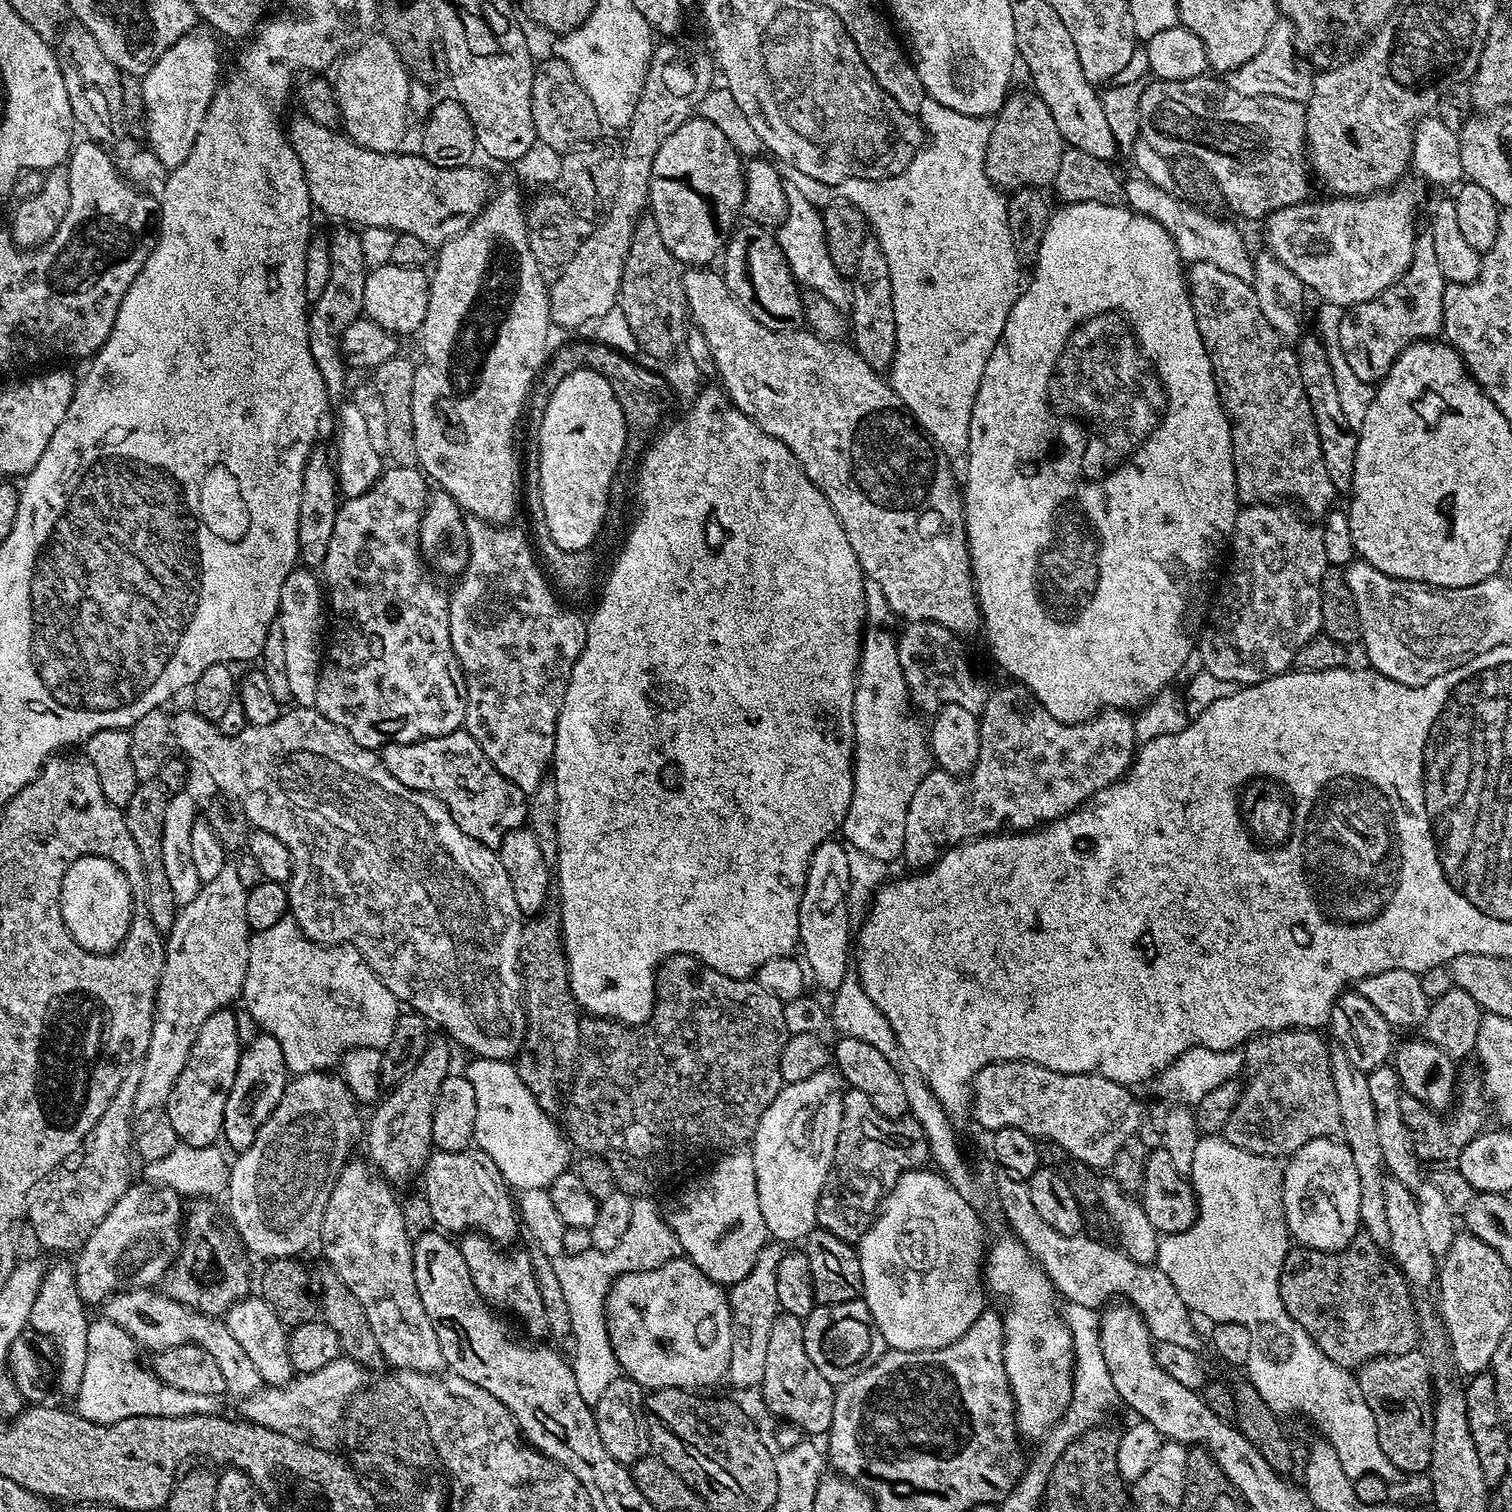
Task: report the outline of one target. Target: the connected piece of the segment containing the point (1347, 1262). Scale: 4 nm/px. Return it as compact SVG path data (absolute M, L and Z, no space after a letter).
M1358 1234L1345 1248L1313 1251L1308 1268L1300 1268L1304 1260L1300 1256L1295 1256L1291 1257L1291 1266L1286 1266L1280 1272L1278 1292L1281 1297L1296 1300L1296 1304L1289 1303L1286 1309L1293 1319L1309 1332L1310 1338L1327 1358L1342 1368L1356 1370L1368 1360L1404 1358L1407 1352L1417 1351L1418 1325L1414 1299L1412 1300L1411 1296L1413 1293L1408 1281L1381 1245L1375 1244L1366 1235Z

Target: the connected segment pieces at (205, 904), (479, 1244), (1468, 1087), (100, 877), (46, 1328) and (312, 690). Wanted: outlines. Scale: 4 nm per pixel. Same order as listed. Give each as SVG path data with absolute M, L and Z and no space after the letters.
M182 790L174 798L170 798L170 806L166 806L166 818L162 822L162 870L166 870L166 878L170 880L170 890L174 892L177 905L182 906L176 913L176 921L166 933L164 949L164 969L160 975L160 985L156 991L156 1014L152 1021L152 1037L148 1053L142 1061L144 1073L142 1082L138 1082L137 1109L147 1114L167 1105L170 1090L178 1082L178 1074L188 1065L188 1055L196 1041L198 1030L202 1030L202 1022L210 1018L210 1014L225 1011L231 1000L239 1001L244 991L244 979L248 969L248 942L250 929L246 922L247 889L239 881L237 868L226 862L213 881L201 885L198 870L194 870L194 861L190 855L190 830L194 830L194 822L198 818L196 804L188 790Z
M474 1231L463 1233L458 1243L460 1253L464 1255L464 1261L480 1295L489 1304L493 1306L501 1304L506 1311L513 1312L517 1322L530 1335L527 1337L536 1342L543 1341L549 1335L545 1307L542 1306L541 1291L538 1290L534 1267L531 1266L531 1258L527 1251L505 1250L490 1237Z
M1461 1067L1459 1069L1458 1097L1456 1103L1453 1103L1448 1111L1443 1112L1426 1106L1413 1096L1401 1095L1399 1109L1402 1122L1406 1124L1406 1130L1409 1131L1409 1136L1413 1140L1413 1148L1421 1162L1427 1162L1427 1160L1455 1161L1456 1157L1462 1154L1462 1150L1466 1150L1468 1143L1485 1131L1487 1124L1484 1123L1488 1120L1488 1112L1490 1116L1490 1104L1482 1091L1481 1077L1477 1069L1472 1068Z
M80 856L63 875L60 909L67 932L88 952L104 955L123 942L132 924L132 885L124 870L105 856Z
M56 1264L44 1273L44 1281L38 1290L38 1298L34 1298L34 1308L30 1310L31 1331L41 1332L56 1345L58 1353L58 1384L68 1392L76 1392L80 1388L80 1379L85 1379L87 1358L87 1330L90 1323L89 1309L79 1294L76 1278L71 1267Z
M297 566L292 569L291 574L282 582L278 623L282 626L282 638L286 642L286 674L292 700L301 708L313 707L318 698L320 665L326 652L324 645L326 640L326 592L322 587L321 577L315 571L303 566Z

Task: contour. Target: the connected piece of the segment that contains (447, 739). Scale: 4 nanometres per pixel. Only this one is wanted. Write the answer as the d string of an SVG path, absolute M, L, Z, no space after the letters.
M457 730L445 736L415 740L412 744L385 744L382 759L386 770L402 786L441 800L457 826L488 848L499 849L506 834L525 827L529 797L504 778L469 732Z

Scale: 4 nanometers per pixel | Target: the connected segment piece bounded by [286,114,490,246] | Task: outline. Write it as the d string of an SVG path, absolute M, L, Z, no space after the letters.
M295 115L289 120L287 117L286 131L298 162L302 162L313 209L317 213L325 212L326 215L340 220L336 222L343 222L348 226L360 224L361 229L388 228L397 234L412 234L429 246L439 246L465 232L475 222L484 205L489 203L488 180L476 166L439 168L419 154L400 156L399 151L375 152L356 144L343 131L318 126L318 122L314 122L314 118L309 116Z

